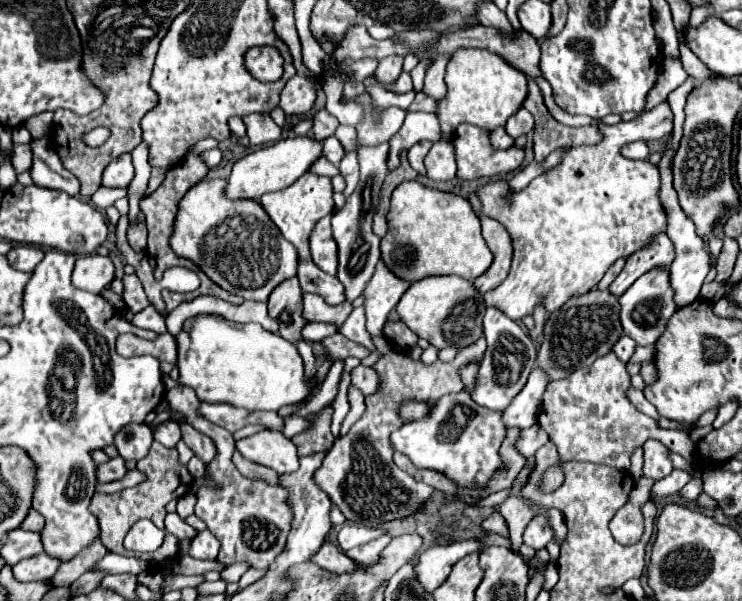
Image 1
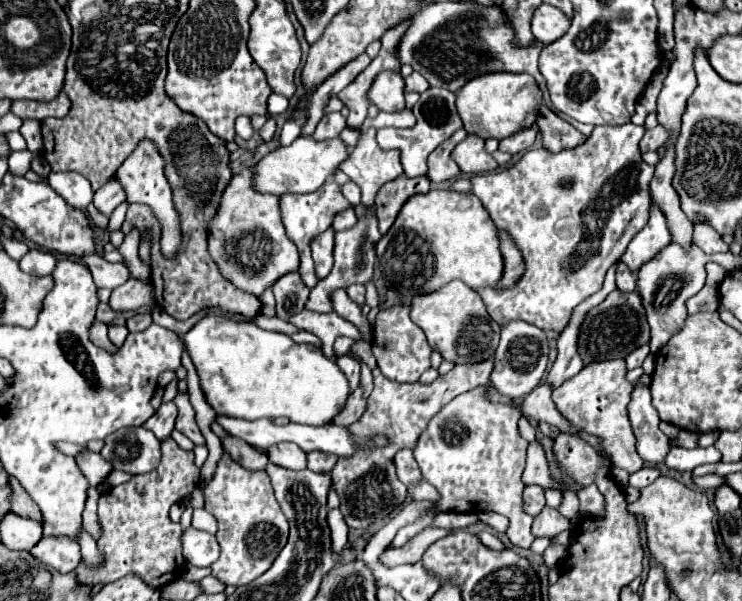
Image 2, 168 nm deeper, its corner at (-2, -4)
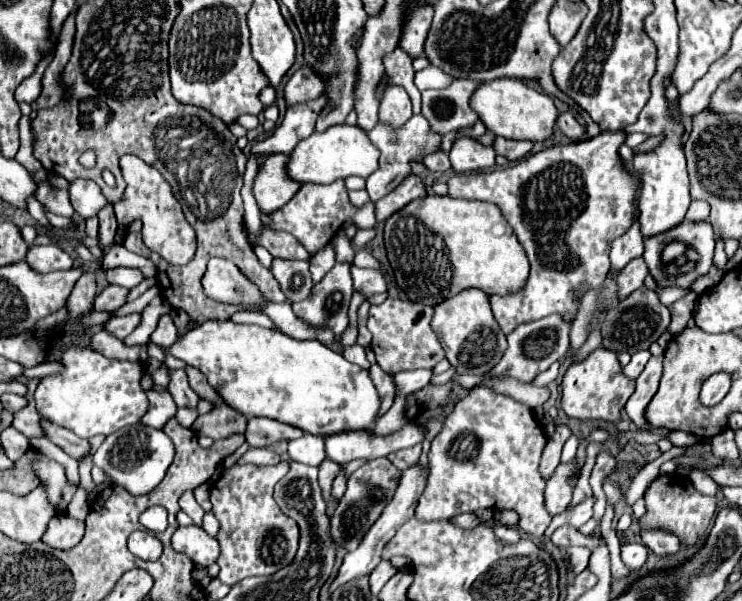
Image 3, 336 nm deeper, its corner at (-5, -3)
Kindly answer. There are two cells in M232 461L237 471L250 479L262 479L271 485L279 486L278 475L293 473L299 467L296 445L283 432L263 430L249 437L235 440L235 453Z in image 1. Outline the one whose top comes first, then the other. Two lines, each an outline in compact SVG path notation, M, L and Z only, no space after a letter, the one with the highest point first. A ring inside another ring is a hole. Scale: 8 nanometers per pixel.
M264 429L235 440L235 450L249 461L264 465L278 474L293 473L299 467L296 445L283 432Z
M235 450L232 461L236 466L237 471L240 471L242 475L249 477L250 479L262 479L264 482L268 482L271 485L279 486L278 473L276 471L264 467L264 465L253 463L249 459L244 458L239 451Z

